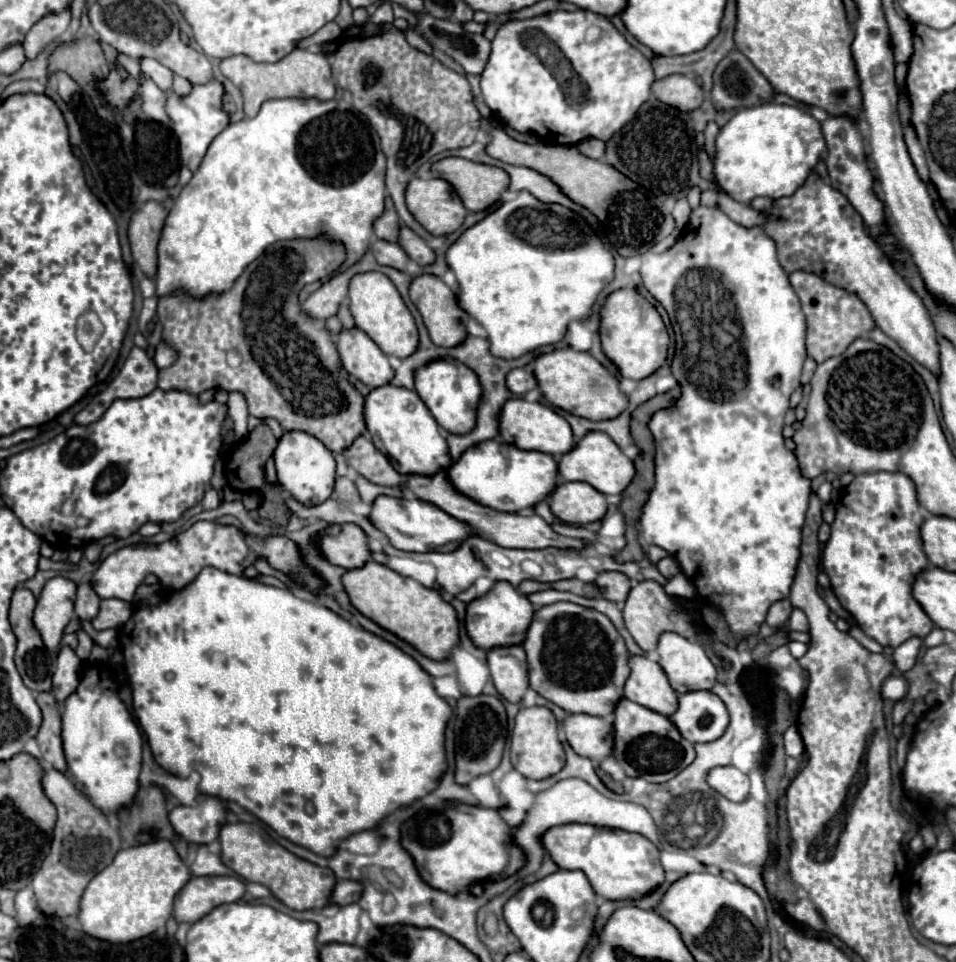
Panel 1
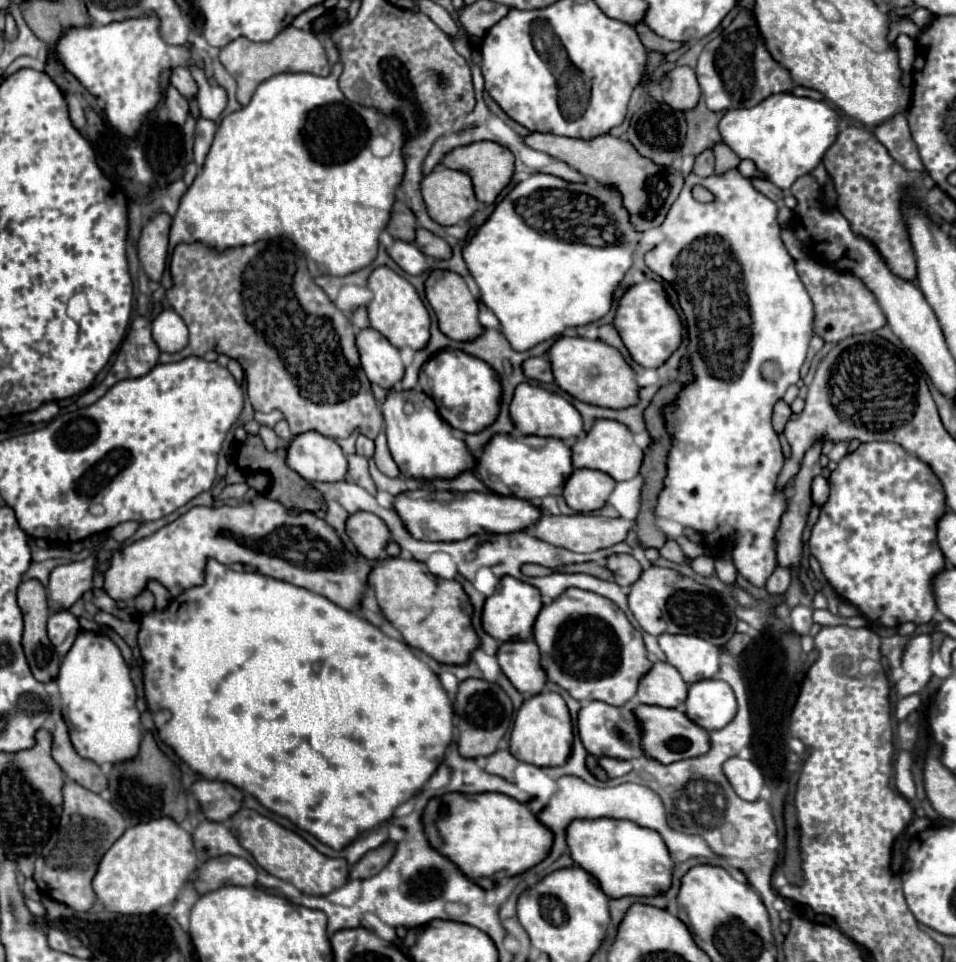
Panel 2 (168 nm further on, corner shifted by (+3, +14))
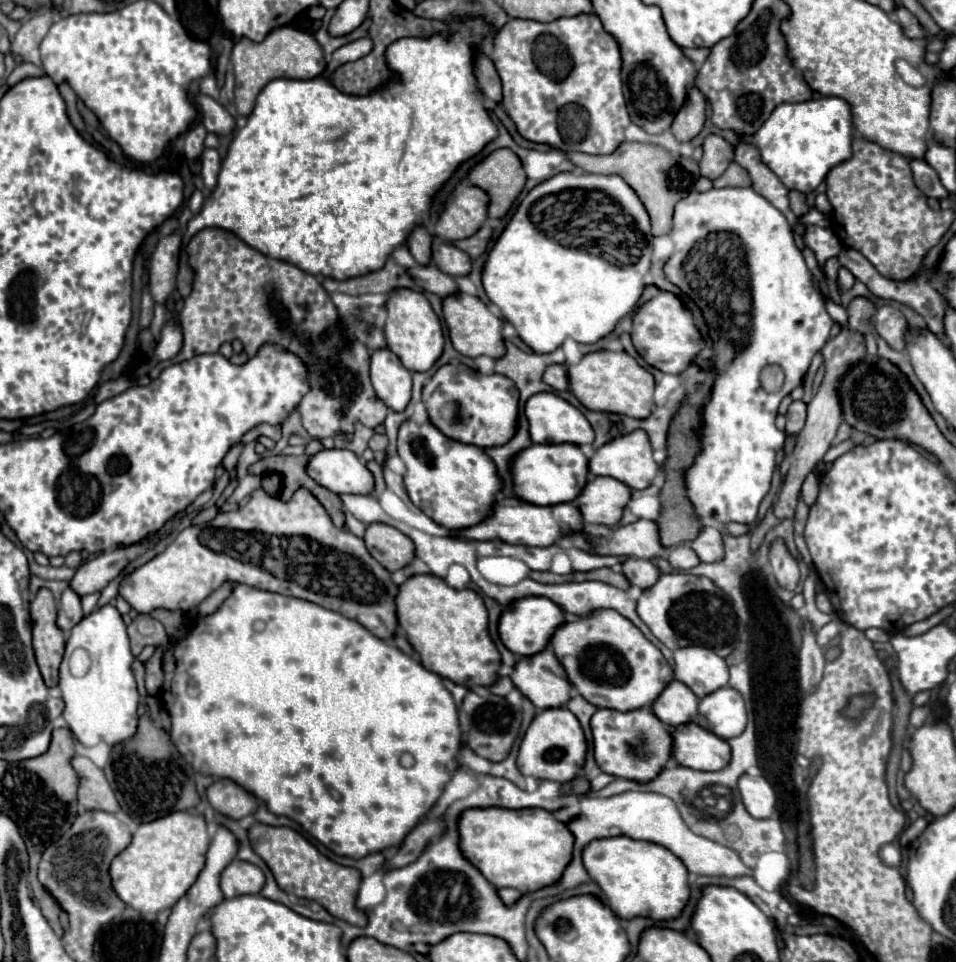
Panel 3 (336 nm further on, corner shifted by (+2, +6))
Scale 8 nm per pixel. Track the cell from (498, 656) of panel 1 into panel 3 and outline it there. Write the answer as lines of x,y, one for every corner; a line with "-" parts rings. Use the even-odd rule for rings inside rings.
550,648
540,654
520,658
510,678
538,710
560,708
570,700
572,684
562,662

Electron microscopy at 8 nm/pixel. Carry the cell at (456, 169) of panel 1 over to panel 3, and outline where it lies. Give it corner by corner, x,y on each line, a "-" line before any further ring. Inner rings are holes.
502,148
474,166
468,180
490,194
490,218
504,218
526,186
526,172
520,158
512,150

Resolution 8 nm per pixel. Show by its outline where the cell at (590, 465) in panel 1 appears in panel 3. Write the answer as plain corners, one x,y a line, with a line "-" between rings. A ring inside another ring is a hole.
634,430
632,434
614,438
612,442
608,442
600,450
596,450
594,458
590,460
590,472
594,476
616,478
634,490
648,488
652,484
652,480
656,478
658,470
660,470
660,466
652,458
652,446
650,446
648,434
644,430

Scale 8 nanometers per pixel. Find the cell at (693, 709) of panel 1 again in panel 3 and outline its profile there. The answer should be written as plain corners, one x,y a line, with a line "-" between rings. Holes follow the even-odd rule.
730,686
708,694
700,700
696,724
712,730
724,740
740,736
746,728
746,706
742,694

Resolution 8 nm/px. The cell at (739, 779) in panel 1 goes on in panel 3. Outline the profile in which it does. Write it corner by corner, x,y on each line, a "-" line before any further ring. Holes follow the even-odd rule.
744,774
738,782
738,790
746,810
754,818
770,818
776,806
776,792
764,776
748,776

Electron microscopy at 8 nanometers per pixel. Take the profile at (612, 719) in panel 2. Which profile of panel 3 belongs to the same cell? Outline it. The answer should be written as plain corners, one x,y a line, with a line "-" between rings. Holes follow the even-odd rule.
602,708
592,716
590,726
594,736
594,758
600,770
606,774
646,784
654,780
672,760
674,730
664,726
650,708
638,708
630,712

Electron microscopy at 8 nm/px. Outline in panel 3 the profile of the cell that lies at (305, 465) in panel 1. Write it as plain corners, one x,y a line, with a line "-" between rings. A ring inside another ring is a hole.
322,450
310,458
308,474
336,494
372,494
374,476
350,450

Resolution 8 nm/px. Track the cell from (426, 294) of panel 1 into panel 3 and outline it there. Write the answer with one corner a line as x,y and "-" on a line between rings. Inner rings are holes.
458,292
456,296
444,298
444,320
450,328
450,340
462,356
476,358
476,356
484,354
484,356
498,360
506,354
506,344
502,340
504,322
500,318
496,318
482,300
468,296
464,292

